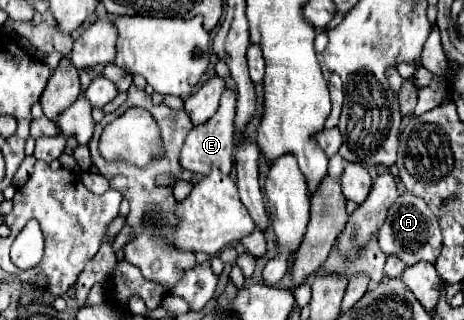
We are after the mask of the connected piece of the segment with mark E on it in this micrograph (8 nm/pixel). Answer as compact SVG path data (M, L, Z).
M226 88L222 92L222 100L220 100L220 108L218 112L206 122L206 124L198 124L190 130L182 154L180 154L180 164L186 170L192 170L196 174L210 174L210 170L216 166L220 168L224 174L228 174L232 170L234 164L234 110L236 110L236 90Z

